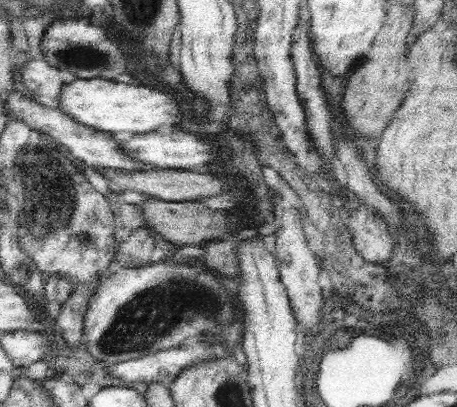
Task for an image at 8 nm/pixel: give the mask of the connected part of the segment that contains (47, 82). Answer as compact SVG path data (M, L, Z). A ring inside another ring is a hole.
M30 59L18 70L20 81L33 94L35 102L47 108L58 106L59 90L64 84L58 69L47 65L43 60Z

